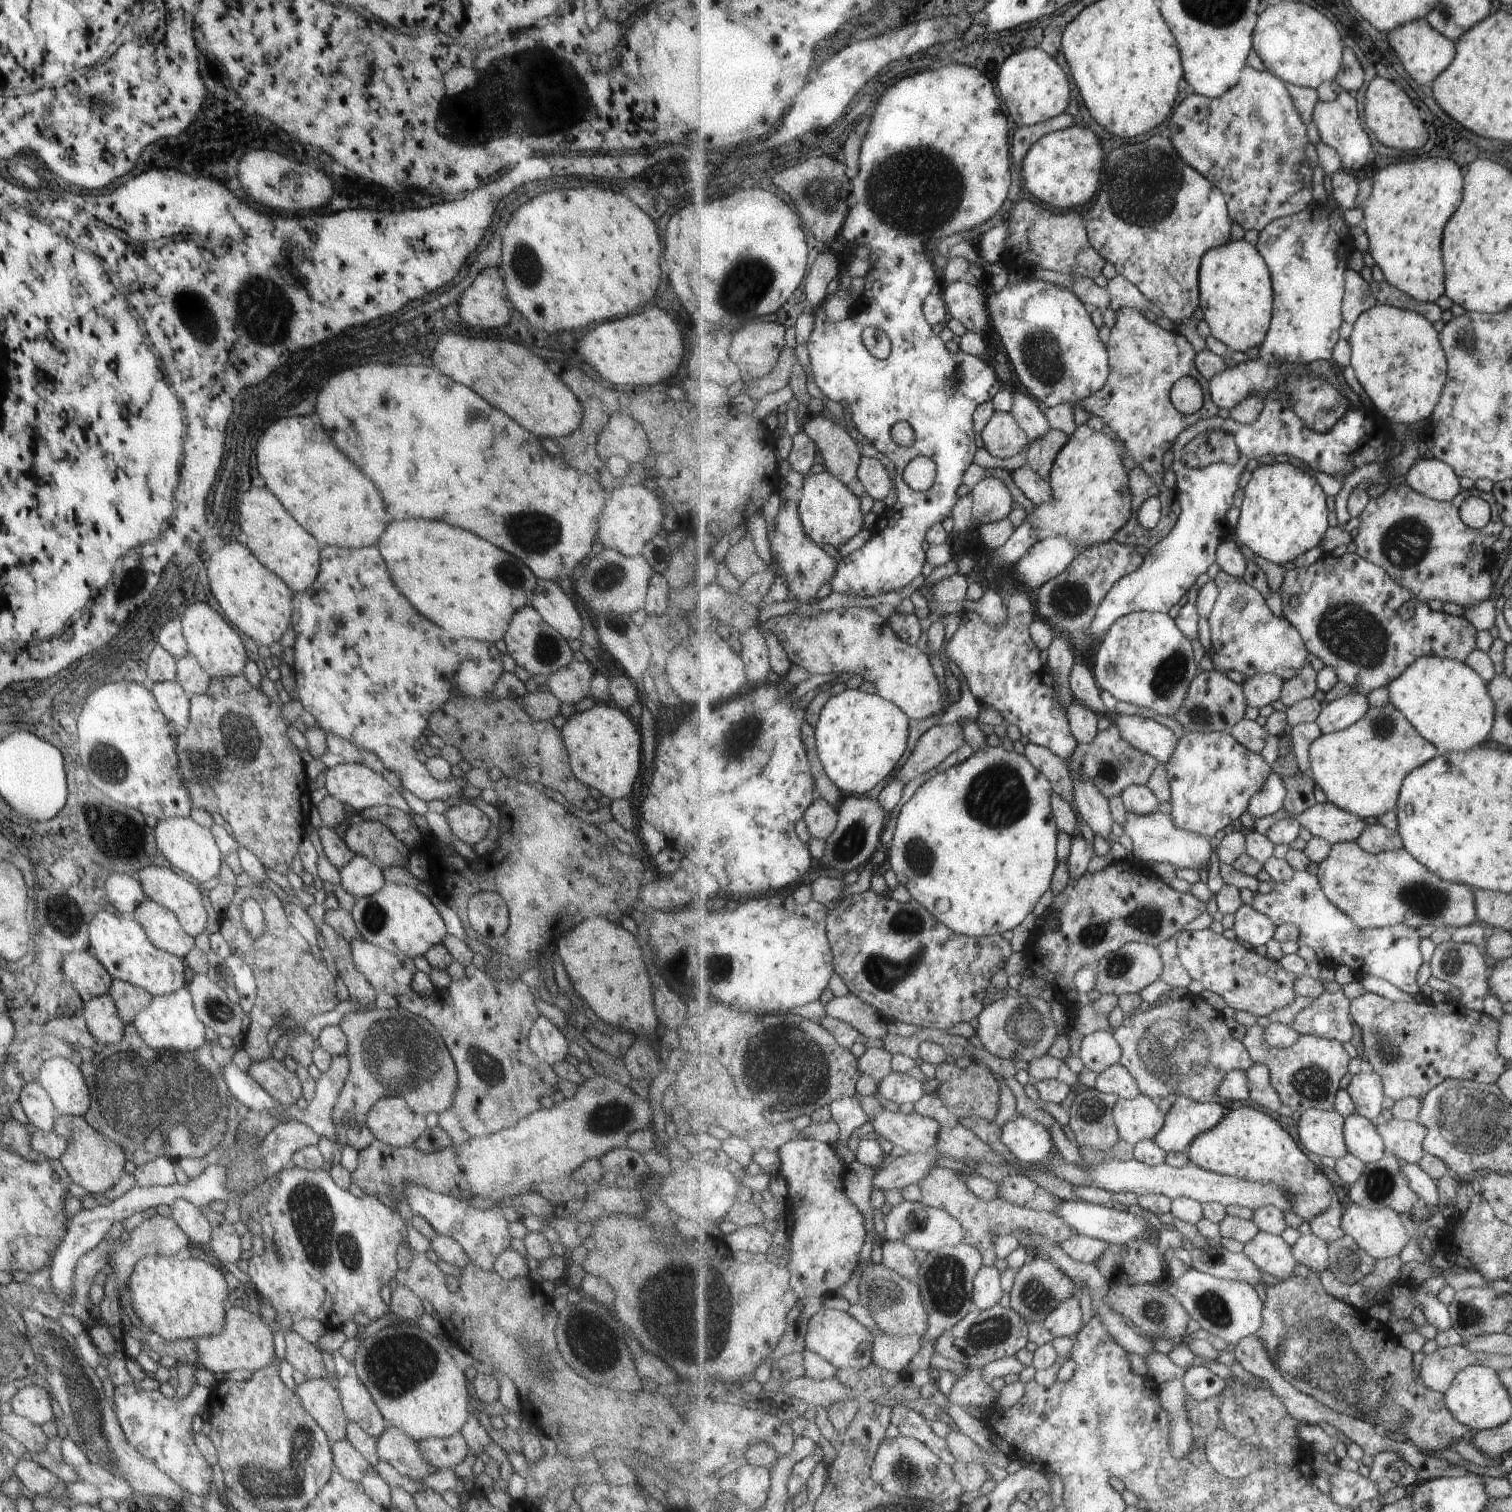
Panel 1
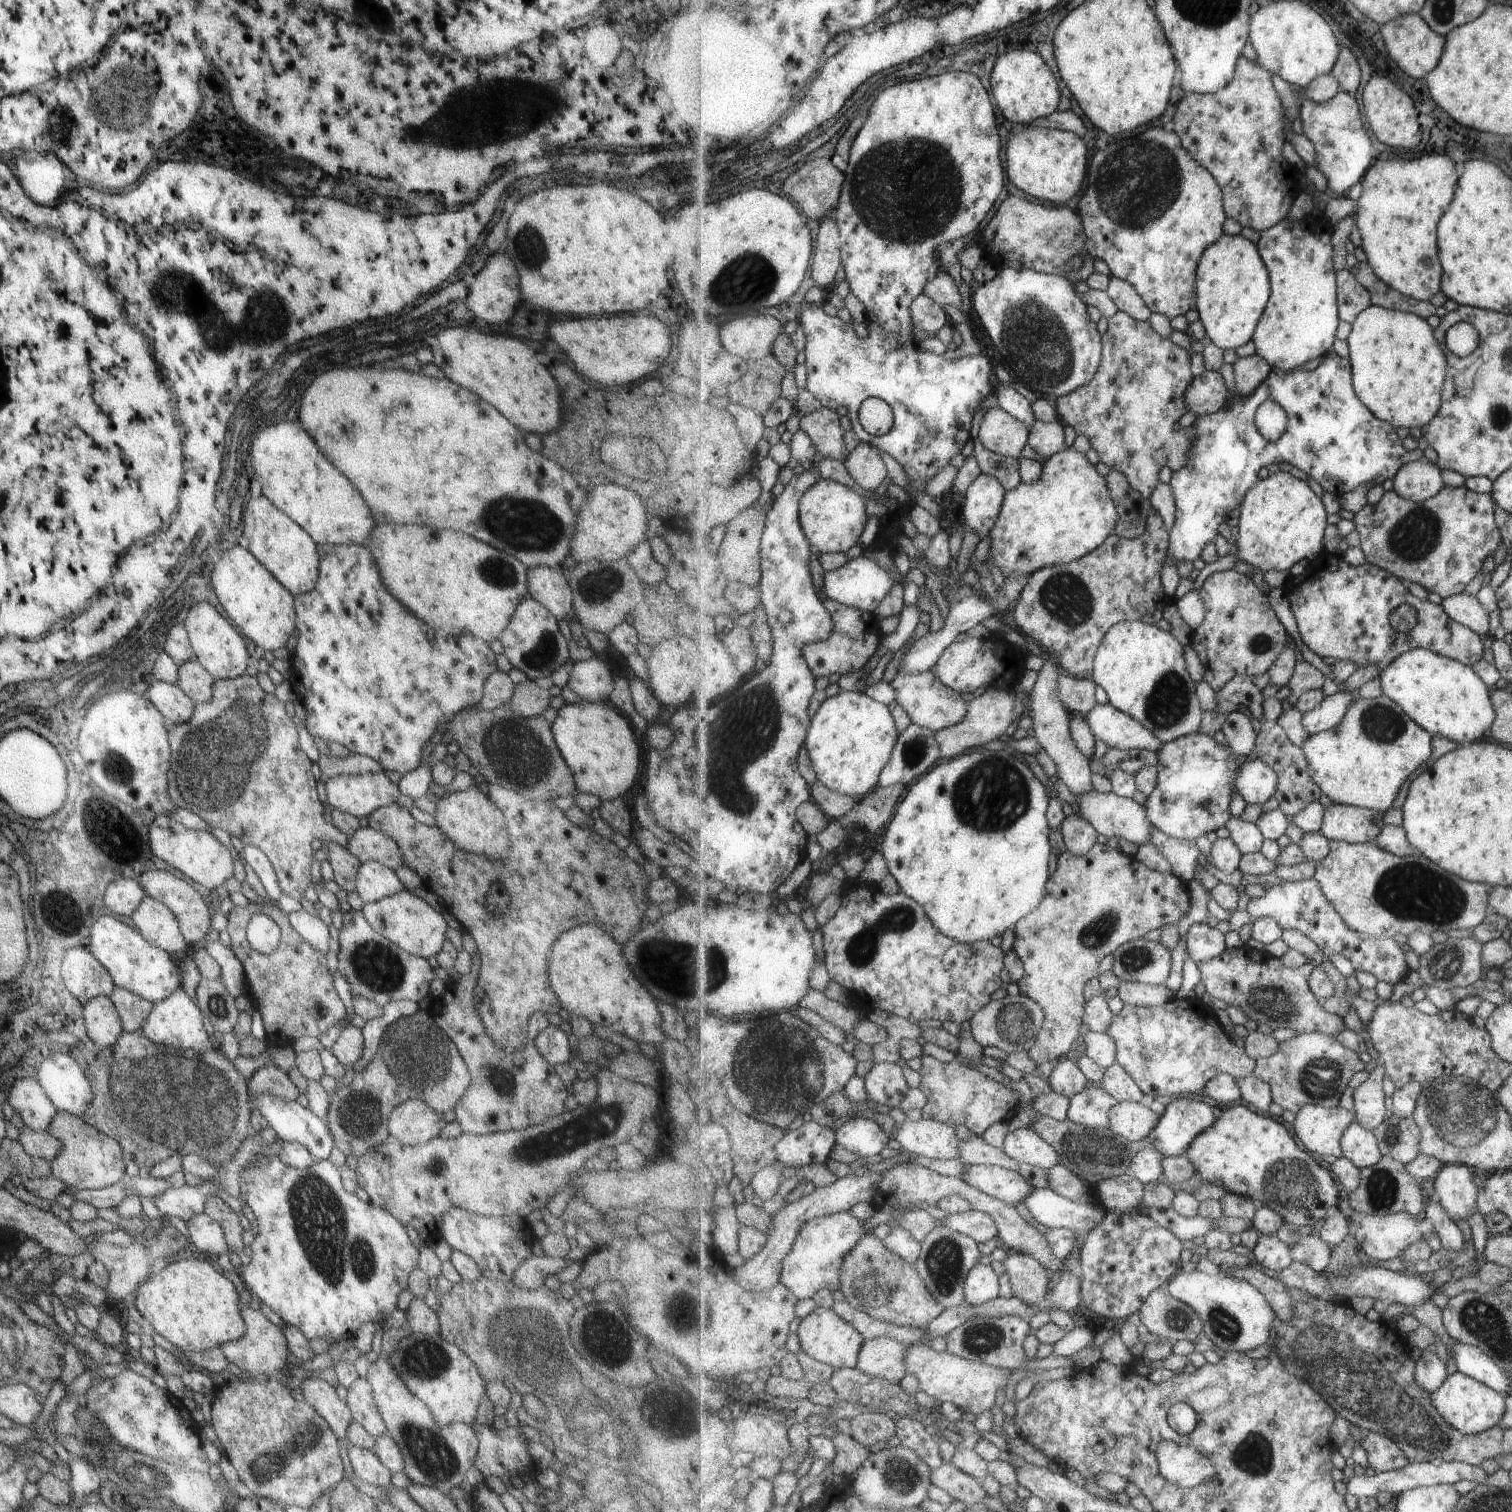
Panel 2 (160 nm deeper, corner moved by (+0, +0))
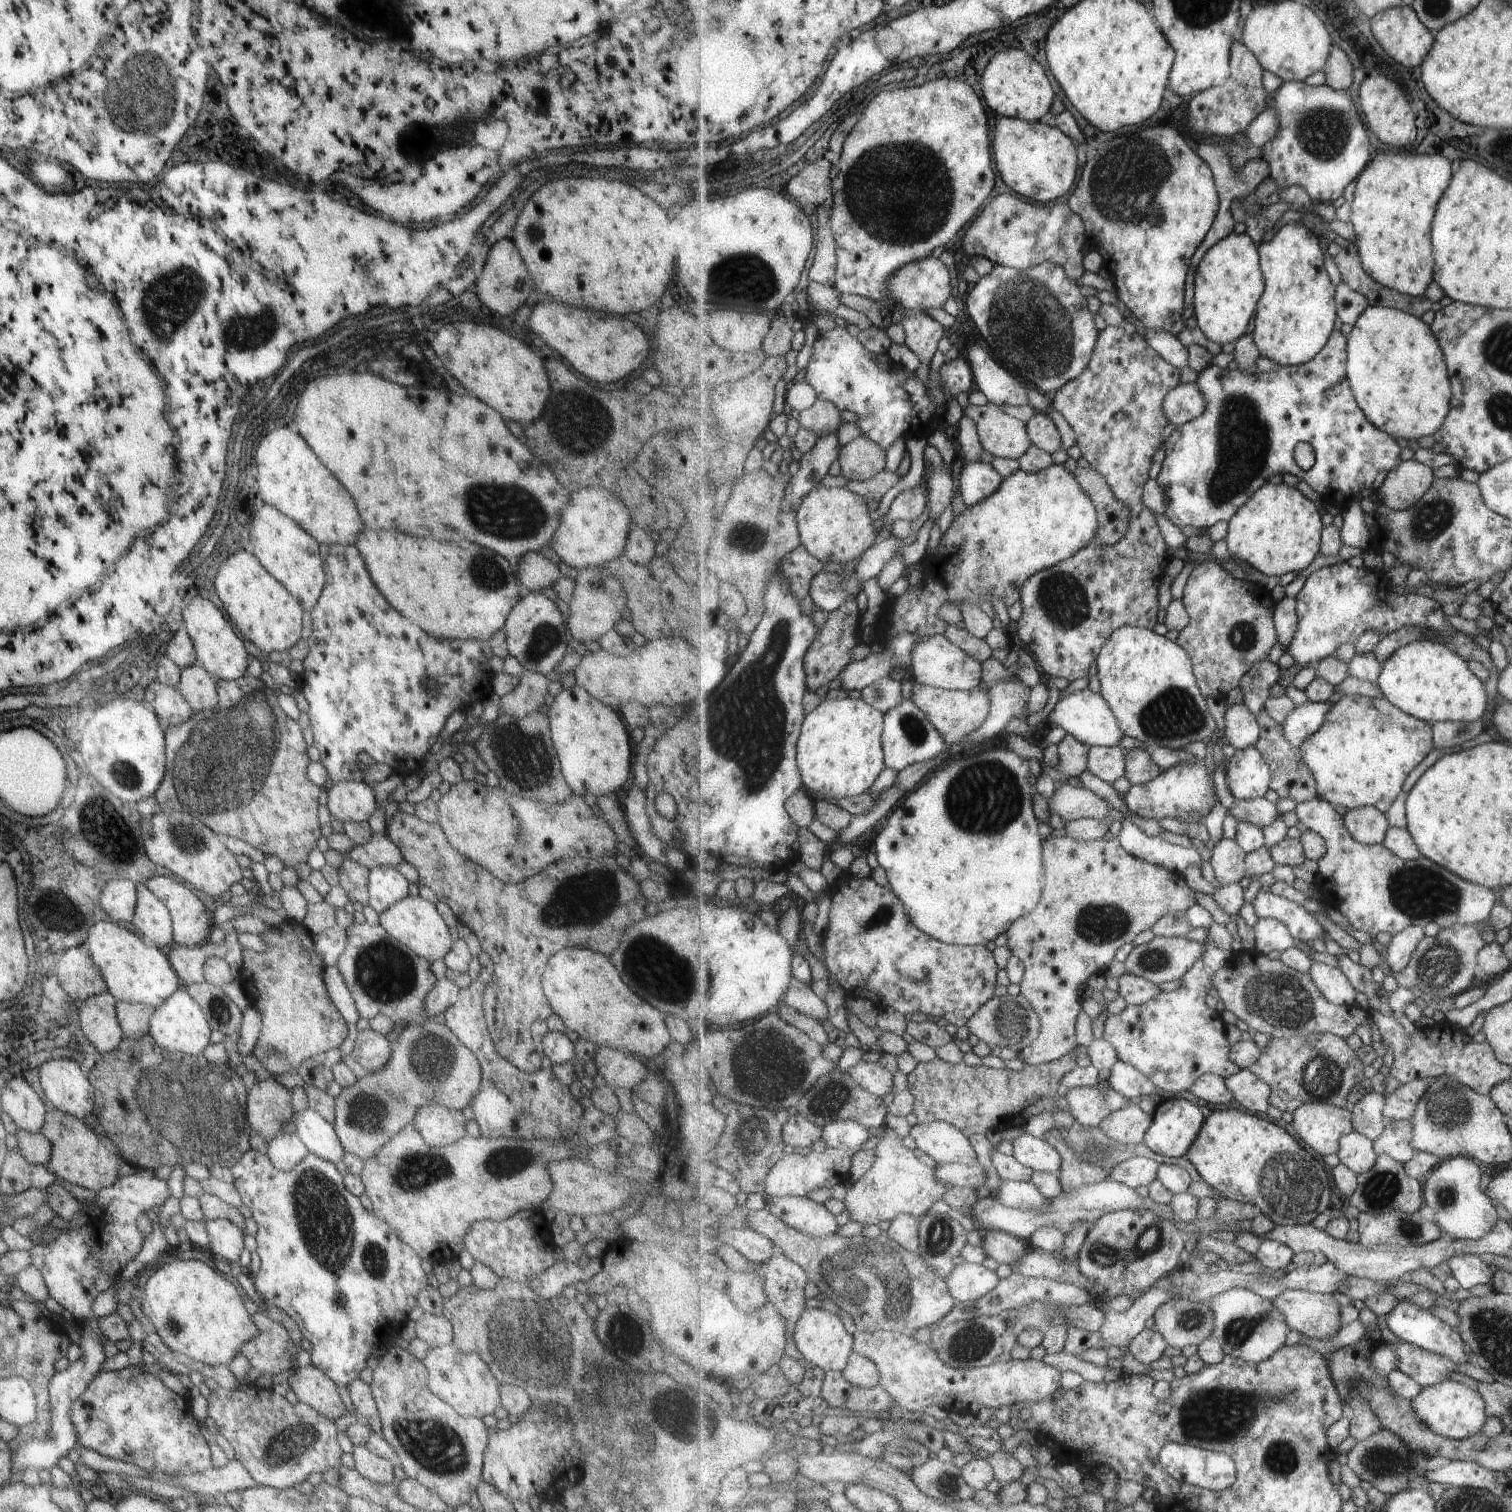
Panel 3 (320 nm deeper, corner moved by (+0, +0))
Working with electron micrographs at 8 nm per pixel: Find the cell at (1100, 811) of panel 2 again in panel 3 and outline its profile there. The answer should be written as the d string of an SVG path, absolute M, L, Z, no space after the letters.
M1068 783L1056 789L1048 800L1048 805L1053 825L1066 824L1083 817L1108 820L1110 823L1113 820L1109 816L1112 805L1107 800L1085 787L1076 787Z

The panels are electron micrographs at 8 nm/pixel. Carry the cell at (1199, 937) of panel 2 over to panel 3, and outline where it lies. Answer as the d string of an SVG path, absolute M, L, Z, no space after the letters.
M1206 942L1203 958L1182 978L1178 989L1161 991L1157 997L1142 1005L1129 1005L1120 1015L1109 1015L1105 1022L1104 1035L1116 1046L1121 1061L1136 1066L1157 1085L1161 1091L1172 1094L1190 1090L1207 1073L1221 1075L1224 1079L1239 1072L1242 1068L1231 1060L1232 1045L1227 1038L1227 1024L1221 1019L1219 1008L1207 1006L1207 996L1215 992L1215 975L1233 957L1233 952L1220 950Z

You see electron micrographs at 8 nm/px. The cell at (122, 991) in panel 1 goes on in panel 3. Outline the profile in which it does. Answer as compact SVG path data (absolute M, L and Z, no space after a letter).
M116 1000L114 1013L123 1036L138 1039L148 1033L148 1022L154 1008L143 1003L128 1003Z

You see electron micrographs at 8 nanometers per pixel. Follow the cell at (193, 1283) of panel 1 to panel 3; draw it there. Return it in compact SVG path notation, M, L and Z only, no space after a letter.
M175 1260L146 1279L141 1312L153 1324L163 1344L183 1360L226 1364L239 1354L241 1345L257 1336L257 1327L243 1307L237 1288L221 1272L198 1260Z

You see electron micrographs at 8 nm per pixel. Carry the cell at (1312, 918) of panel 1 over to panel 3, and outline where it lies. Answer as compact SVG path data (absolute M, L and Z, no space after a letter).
M1259 892L1253 899L1256 913L1261 919L1277 919L1286 924L1298 941L1313 940L1323 934L1323 926L1314 913L1307 912L1299 905L1283 896Z

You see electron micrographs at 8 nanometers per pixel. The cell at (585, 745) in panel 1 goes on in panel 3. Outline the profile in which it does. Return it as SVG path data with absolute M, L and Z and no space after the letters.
M575 685L572 688L562 688L554 696L546 717L562 777L573 795L610 795L625 784L631 762L630 734L616 709L590 697L586 690Z

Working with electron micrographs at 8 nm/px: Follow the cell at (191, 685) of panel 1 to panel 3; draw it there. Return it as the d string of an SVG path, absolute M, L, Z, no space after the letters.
M195 664L182 668L174 687L193 713L205 709L211 710L217 702L215 680L205 669Z

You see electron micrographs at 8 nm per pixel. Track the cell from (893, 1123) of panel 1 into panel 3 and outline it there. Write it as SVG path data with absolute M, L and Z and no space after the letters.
M947 1121L918 1123L909 1134L916 1140L918 1148L937 1164L979 1164L976 1148L971 1146L967 1135Z

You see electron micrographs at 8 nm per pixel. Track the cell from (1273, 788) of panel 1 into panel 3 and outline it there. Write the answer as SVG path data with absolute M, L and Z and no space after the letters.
M1255 747L1236 749L1234 755L1227 760L1226 768L1228 785L1237 799L1254 799L1264 797L1272 784L1272 770L1263 760L1263 754Z

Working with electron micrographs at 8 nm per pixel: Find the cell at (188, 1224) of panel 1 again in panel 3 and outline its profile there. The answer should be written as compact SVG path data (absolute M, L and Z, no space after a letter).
M207 1219L204 1229L209 1235L208 1246L212 1254L219 1260L225 1260L229 1264L238 1257L243 1250L242 1228L231 1224L225 1219Z

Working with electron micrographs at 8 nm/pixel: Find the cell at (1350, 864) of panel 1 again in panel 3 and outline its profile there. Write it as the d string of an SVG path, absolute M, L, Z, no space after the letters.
M1319 796L1297 803L1294 812L1306 829L1322 836L1328 846L1328 853L1318 860L1319 877L1314 882L1315 887L1323 893L1323 900L1326 903L1338 908L1346 916L1353 928L1365 931L1370 936L1375 936L1379 932L1388 932L1394 936L1408 926L1425 926L1433 921L1437 922L1440 928L1475 924L1489 917L1496 905L1499 891L1470 883L1425 856L1408 861L1393 854L1393 851L1383 843L1376 845L1360 843L1353 838L1349 829L1346 829L1344 817L1335 810L1333 804Z

